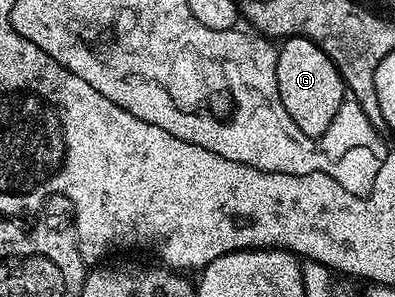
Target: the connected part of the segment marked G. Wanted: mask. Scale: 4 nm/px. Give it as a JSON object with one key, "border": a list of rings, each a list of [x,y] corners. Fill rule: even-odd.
{"border":[[[288,36],[278,45],[278,50],[277,90],[281,94],[281,106],[285,106],[289,118],[297,122],[297,130],[312,138],[324,136],[345,99],[343,79],[337,66],[321,46],[304,36]]]}

